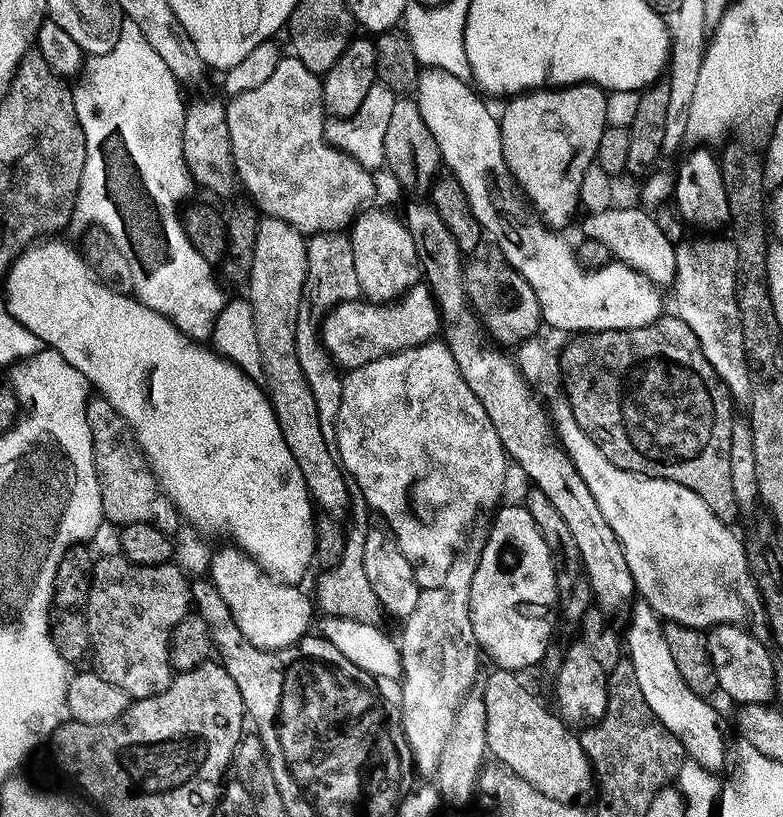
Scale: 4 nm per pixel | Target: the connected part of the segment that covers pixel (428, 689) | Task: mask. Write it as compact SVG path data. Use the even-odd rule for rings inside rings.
M477 542L469 546L465 556L455 557L440 585L425 587L415 612L404 620L406 626L398 646L403 688L402 723L419 771L421 768L431 773L445 755L456 711L475 685L482 649L474 634L469 600L482 549L483 545Z

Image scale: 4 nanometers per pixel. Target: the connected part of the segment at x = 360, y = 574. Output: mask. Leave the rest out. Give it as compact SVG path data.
M356 494L349 501L348 523L345 529L345 544L342 558L334 568L323 569L319 574L314 591L317 605L325 615L350 617L352 620L364 621L367 624L377 623L384 612L383 604L374 592L369 575L366 574L365 550L366 538L372 527L372 519L368 504L363 496Z

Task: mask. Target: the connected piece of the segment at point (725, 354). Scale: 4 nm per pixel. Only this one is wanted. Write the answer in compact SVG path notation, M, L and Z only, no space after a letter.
M690 238L677 245L675 266L677 315L694 330L707 361L726 382L733 401L747 405L752 399L756 382L748 361L739 310L740 266L737 246L728 238Z

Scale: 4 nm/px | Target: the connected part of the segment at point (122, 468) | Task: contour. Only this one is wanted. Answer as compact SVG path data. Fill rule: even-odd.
M92 398L88 402L88 421L92 435L92 461L100 483L105 521L109 525L116 524L115 526L136 522L150 523L159 531L174 533L175 528L182 524L182 517L161 490L126 418L122 418L122 414L114 410L110 402Z

